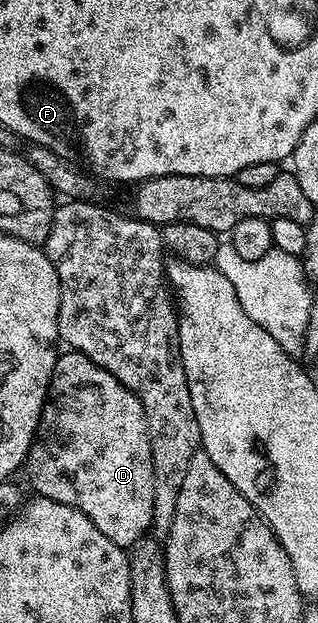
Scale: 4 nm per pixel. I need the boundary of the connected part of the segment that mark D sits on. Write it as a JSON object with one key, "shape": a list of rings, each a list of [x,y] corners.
{"shape":[[[65,350],[58,355],[49,383],[49,396],[41,411],[37,437],[29,448],[28,468],[29,484],[36,495],[63,502],[87,514],[87,518],[91,518],[91,522],[95,522],[95,526],[99,526],[99,530],[103,530],[103,534],[123,550],[132,549],[134,544],[146,539],[153,527],[155,478],[151,438],[143,406],[137,395],[127,390],[115,374],[103,370],[103,366],[91,362],[91,358],[82,352]]]}

